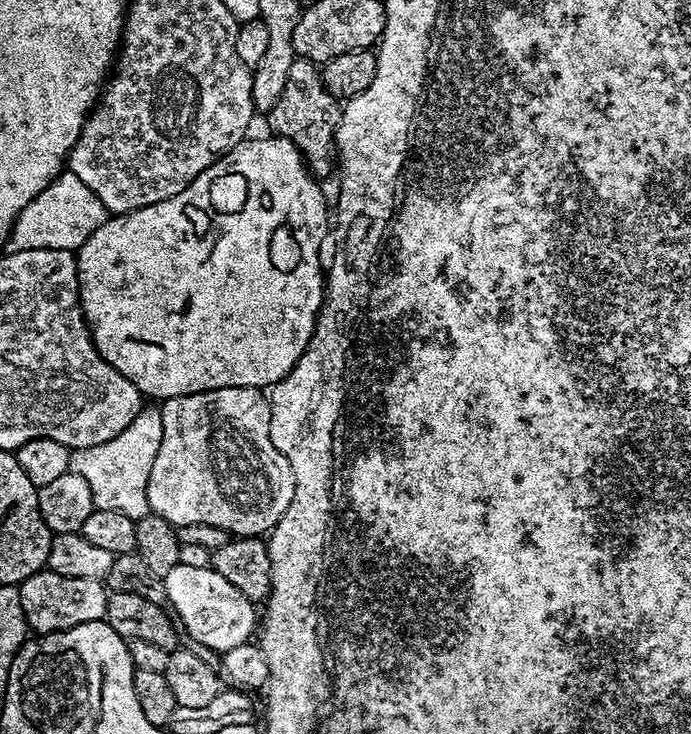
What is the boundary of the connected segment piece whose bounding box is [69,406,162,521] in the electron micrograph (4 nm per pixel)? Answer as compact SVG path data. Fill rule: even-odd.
M143 407L120 434L109 442L71 451L69 471L86 479L90 487L93 507L117 509L131 520L149 515L148 484L151 467L162 444L162 416L160 408Z

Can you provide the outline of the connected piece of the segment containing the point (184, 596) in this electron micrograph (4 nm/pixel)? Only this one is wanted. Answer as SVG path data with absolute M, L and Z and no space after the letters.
M174 566L170 574L162 577L164 589L176 611L175 619L197 641L201 648L213 648L223 654L234 646L242 646L253 639L258 628L258 612L254 604L247 600L222 574L218 574L211 566Z

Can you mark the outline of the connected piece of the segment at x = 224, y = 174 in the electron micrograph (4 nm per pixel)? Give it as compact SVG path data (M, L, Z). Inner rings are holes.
M273 135L271 137L272 140L252 139L245 138L241 140L240 144L231 148L221 160L214 162L206 170L202 170L202 174L198 174L198 178L194 178L194 182L190 182L190 186L186 186L186 190L174 194L174 198L166 198L162 202L139 208L133 212L109 215L105 219L104 224L98 226L98 230L94 230L94 234L90 234L90 238L86 238L86 242L76 252L78 282L80 283L80 309L84 312L84 321L88 323L88 329L92 331L92 340L96 343L96 349L100 351L102 358L106 358L106 362L110 362L110 366L114 366L114 370L118 370L118 374L122 374L127 380L134 382L134 386L140 392L141 397L148 398L148 396L153 396L157 400L156 402L163 402L175 396L189 396L190 394L209 392L219 388L271 389L272 385L277 384L283 376L290 374L290 370L296 365L298 358L302 358L306 346L318 327L318 321L321 319L320 307L324 304L324 293L326 291L324 272L320 269L320 247L323 246L324 235L328 232L328 200L324 197L323 190L320 189L321 181L312 175L304 155L302 155L295 144L277 135Z

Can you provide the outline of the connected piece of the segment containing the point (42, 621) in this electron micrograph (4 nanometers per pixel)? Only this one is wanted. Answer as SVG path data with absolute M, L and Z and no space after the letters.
M47 570L35 572L18 586L18 607L33 633L65 632L86 622L104 620L109 591L94 578L66 578Z

